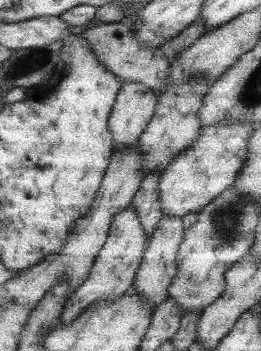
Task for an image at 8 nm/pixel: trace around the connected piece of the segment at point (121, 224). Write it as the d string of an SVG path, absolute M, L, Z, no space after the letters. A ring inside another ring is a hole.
M129 204L129 207L116 214L111 230L108 232L108 240L96 256L96 262L93 263L88 278L75 289L72 300L65 302L60 327L69 326L75 322L85 308L91 307L99 300L117 300L119 296L130 291L136 280L141 260L144 258L147 244L148 232L140 220L140 214L137 213L137 208L133 208L133 204Z

